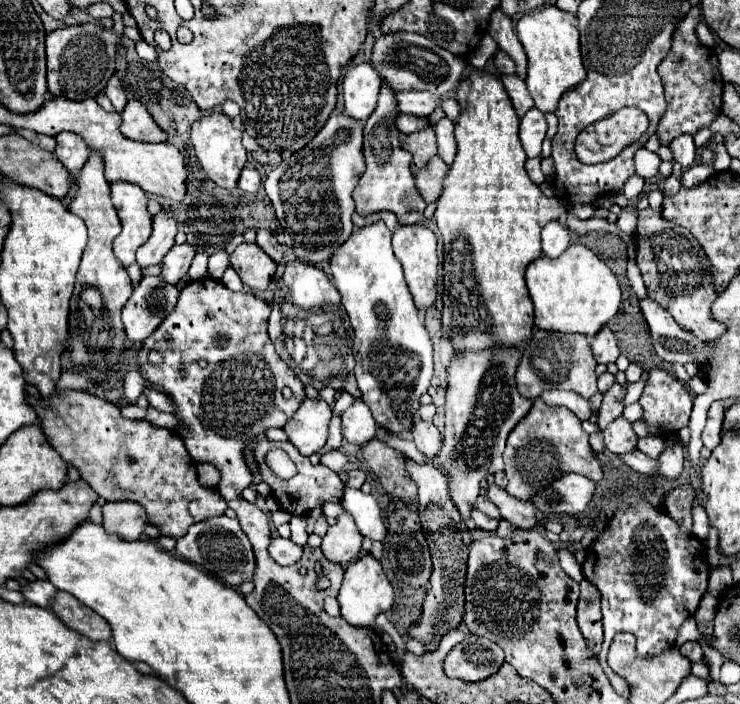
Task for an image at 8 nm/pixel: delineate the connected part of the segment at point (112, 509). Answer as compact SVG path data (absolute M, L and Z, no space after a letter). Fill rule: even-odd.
M107 502L103 506L103 528L125 542L139 540L145 524L145 510L137 502Z

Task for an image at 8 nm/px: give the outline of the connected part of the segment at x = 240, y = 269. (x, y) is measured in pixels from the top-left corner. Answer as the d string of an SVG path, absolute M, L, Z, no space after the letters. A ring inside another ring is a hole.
M241 244L229 256L231 266L241 276L243 284L255 292L265 292L277 272L277 264L257 248L257 244Z

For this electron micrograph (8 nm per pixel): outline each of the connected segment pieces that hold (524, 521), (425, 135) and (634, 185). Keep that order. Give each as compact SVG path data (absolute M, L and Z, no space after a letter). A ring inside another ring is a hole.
M489 484L487 498L493 504L499 506L503 520L511 522L515 528L519 528L519 530L531 530L531 528L539 526L539 520L535 518L537 508L533 508L533 504L509 496L503 488L499 488L495 484Z
M433 128L409 134L401 146L413 154L413 166L411 166L413 172L419 172L421 168L425 168L425 164L437 154L437 142L435 142Z
M638 175L632 176L627 180L623 188L623 194L628 200L637 198L643 191L645 181Z

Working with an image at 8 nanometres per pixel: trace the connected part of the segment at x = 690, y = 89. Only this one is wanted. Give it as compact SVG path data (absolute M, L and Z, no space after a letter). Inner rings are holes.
M691 8L691 12L679 22L673 34L673 42L667 58L657 68L667 98L667 110L657 128L661 144L669 144L679 134L695 134L701 126L707 126L712 122L721 111L724 82L719 76L715 50L703 46L695 36L695 26L699 22L701 22L699 8Z

